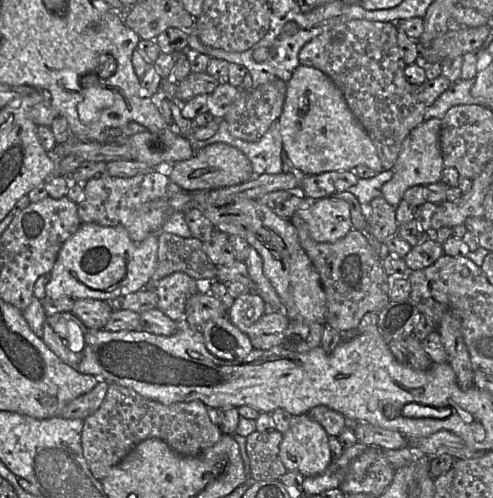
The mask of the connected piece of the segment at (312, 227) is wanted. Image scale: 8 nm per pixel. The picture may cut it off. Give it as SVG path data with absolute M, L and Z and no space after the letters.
M339 198L308 201L297 214L306 222L310 236L317 242L336 242L352 229L349 205Z

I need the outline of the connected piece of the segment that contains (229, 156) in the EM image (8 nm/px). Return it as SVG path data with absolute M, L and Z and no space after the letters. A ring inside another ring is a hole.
M215 142L196 151L191 158L172 164L167 174L181 189L195 191L246 182L253 178L253 169L250 160L241 150L223 142Z

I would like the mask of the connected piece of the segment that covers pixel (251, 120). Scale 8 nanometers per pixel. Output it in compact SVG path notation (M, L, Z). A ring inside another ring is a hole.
M273 79L255 89L244 90L240 88L238 98L222 118L227 122L230 134L247 142L258 141L272 123L279 119L283 110L286 92L286 83L281 79Z

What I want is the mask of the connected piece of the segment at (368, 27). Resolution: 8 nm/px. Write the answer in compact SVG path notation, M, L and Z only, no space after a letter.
M354 19L335 25L316 36L301 48L298 55L300 64L319 69L342 91L349 109L373 142L383 170L393 168L404 139L424 121L427 109L453 84L442 75L421 84L409 83L404 74L406 64L397 44L397 31L395 23Z

